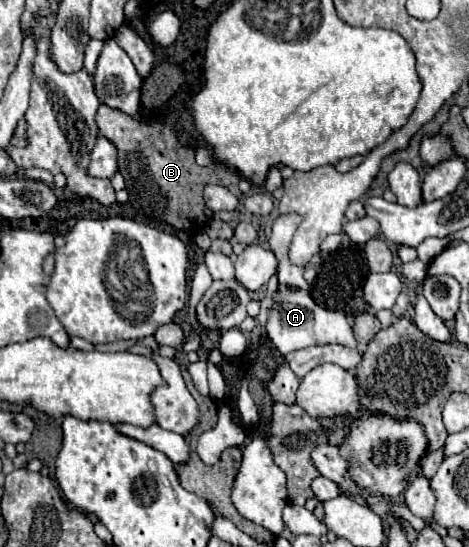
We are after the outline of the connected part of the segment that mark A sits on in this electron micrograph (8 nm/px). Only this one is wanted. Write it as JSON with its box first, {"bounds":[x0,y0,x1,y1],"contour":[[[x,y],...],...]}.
{"bounds":[267,284,355,356],"contour":[[[279,284],[273,292],[273,306],[269,310],[267,318],[267,336],[277,346],[277,350],[285,356],[293,350],[301,350],[315,344],[327,344],[327,342],[339,342],[345,346],[355,346],[355,338],[351,332],[351,324],[347,322],[347,316],[339,310],[327,310],[313,302],[309,292]]]}

